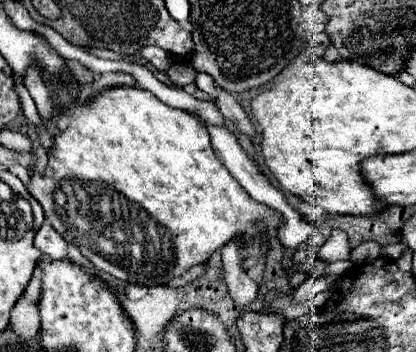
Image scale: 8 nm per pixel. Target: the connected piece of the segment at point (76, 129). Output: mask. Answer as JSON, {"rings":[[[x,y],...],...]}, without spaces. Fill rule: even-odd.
{"rings":[[[58,83],[54,95],[56,103],[64,111],[70,111],[70,129],[58,131],[54,137],[44,175],[36,169],[30,171],[28,193],[44,207],[44,215],[52,227],[68,243],[76,245],[102,273],[126,283],[168,285],[188,269],[204,265],[216,249],[236,235],[248,243],[258,231],[254,227],[256,221],[262,223],[260,229],[264,233],[278,229],[280,217],[276,211],[254,201],[240,189],[228,169],[224,169],[224,163],[216,157],[208,129],[204,129],[204,123],[196,115],[172,109],[148,89],[140,87],[106,89],[92,97],[92,101],[78,101],[72,89]],[[86,221],[90,223],[88,231],[82,229]],[[98,237],[106,237],[114,241],[114,245],[96,243]]]}

